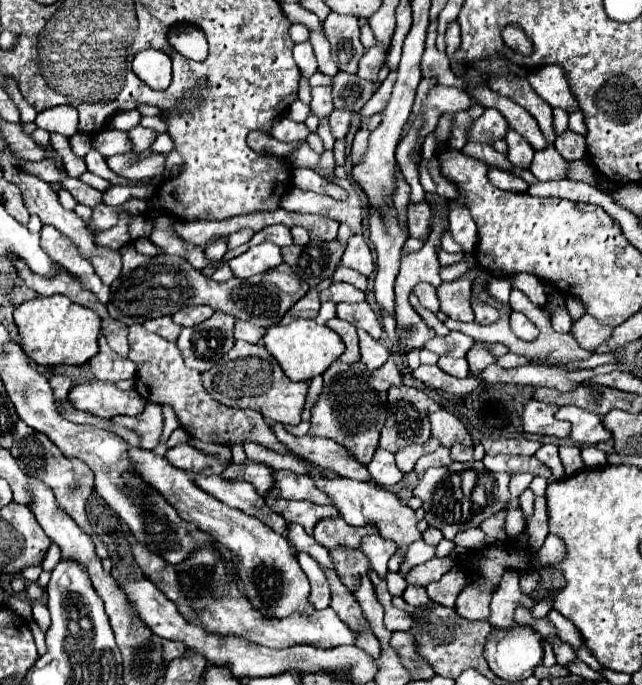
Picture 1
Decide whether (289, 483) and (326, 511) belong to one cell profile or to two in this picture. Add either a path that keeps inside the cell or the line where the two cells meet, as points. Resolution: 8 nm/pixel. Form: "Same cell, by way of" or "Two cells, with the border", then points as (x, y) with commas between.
Two cells, with the border (271, 490), (277, 490), (278, 499), (311, 501), (316, 505), (331, 504)

